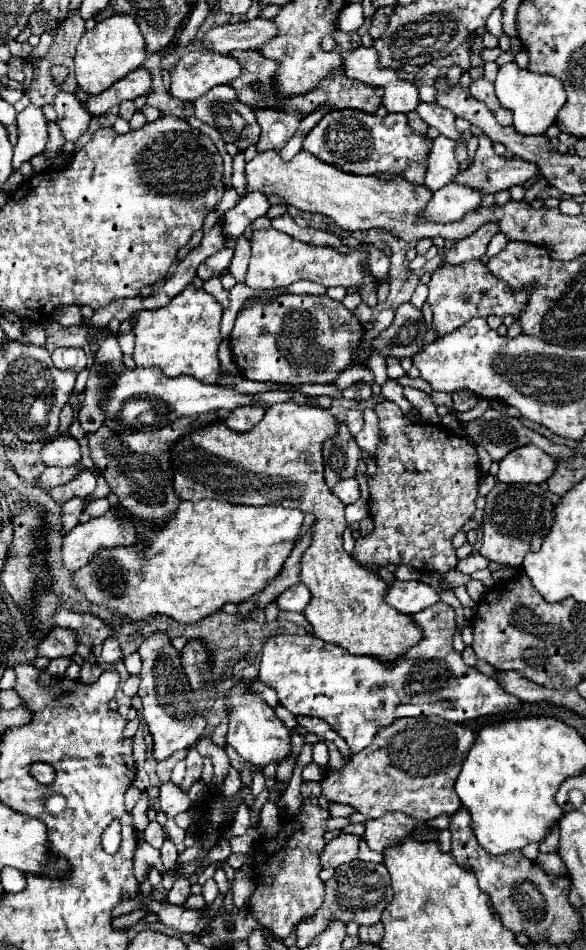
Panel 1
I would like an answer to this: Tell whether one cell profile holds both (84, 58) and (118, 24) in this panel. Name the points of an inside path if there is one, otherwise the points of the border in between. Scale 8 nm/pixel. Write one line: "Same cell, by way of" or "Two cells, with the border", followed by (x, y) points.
Same cell, by way of (110, 58)

